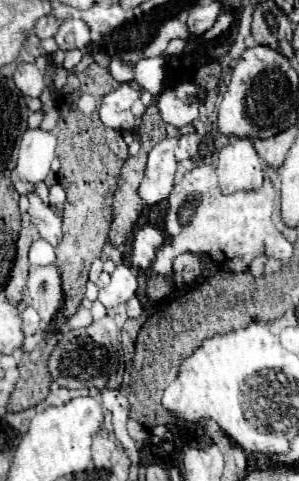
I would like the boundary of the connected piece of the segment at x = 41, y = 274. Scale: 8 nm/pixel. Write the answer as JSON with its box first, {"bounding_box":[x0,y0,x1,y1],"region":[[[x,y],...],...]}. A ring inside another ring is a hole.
{"bounding_box":[29,266,61,324],"region":[[[37,266],[29,272],[29,304],[39,312],[43,324],[51,324],[61,308],[61,276],[57,266]]]}

